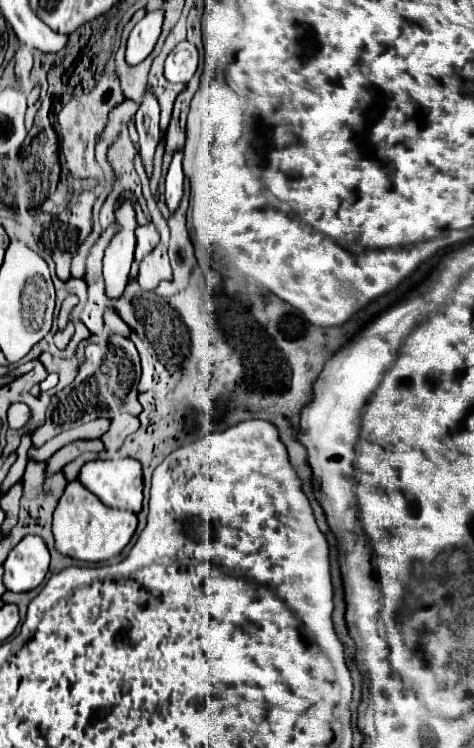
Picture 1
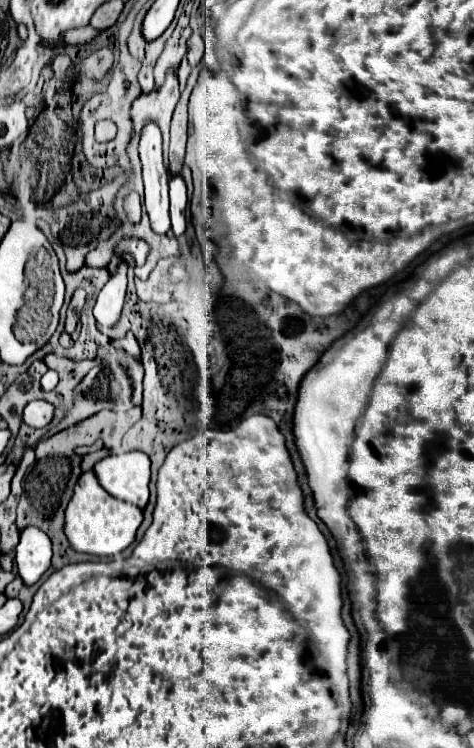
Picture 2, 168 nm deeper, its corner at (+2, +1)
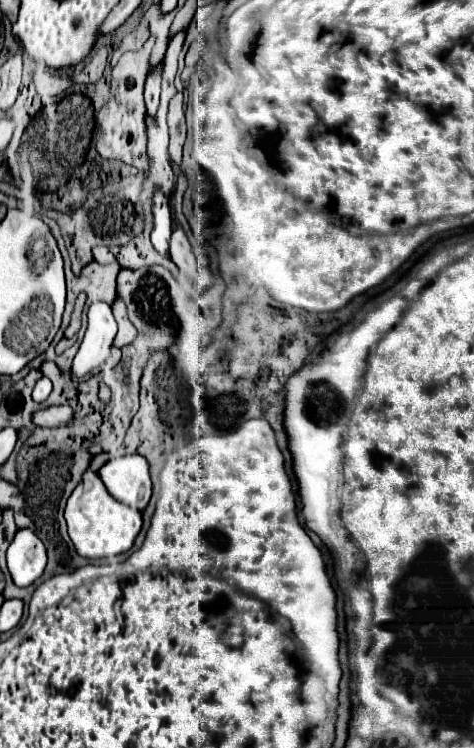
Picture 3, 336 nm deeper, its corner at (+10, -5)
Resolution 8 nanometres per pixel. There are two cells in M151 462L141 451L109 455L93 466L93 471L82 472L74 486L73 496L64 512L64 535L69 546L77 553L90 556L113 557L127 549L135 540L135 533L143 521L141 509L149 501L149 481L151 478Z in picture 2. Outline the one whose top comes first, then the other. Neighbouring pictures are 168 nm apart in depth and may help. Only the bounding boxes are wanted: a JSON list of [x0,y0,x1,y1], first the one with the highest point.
[[93,451,151,509],[64,471,143,557]]

